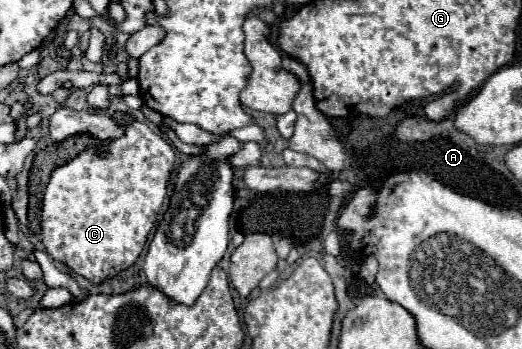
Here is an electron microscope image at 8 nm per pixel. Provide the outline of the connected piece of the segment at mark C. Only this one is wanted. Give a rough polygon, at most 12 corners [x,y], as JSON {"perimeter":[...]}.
{"perimeter":[[134,121],[44,191],[42,245],[104,283],[138,259],[176,153]]}

